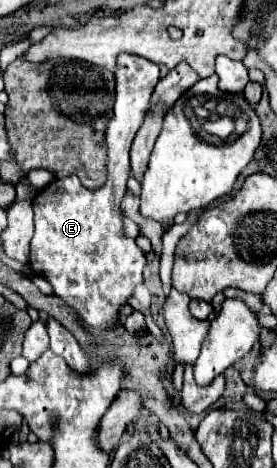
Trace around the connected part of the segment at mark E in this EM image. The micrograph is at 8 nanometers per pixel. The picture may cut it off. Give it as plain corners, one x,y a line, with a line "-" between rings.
121,53
117,57
115,79
115,115
105,139
109,147
107,183
97,191
89,191
75,175
69,175
55,179
33,197
35,235
31,239
29,265
33,273
53,285
57,297
81,315
83,327
91,335
103,335
119,323
117,309
127,303
133,289
143,281
145,267
145,255
135,245
135,239
123,235
121,199
127,189
127,177
131,175
131,143
149,109
149,99
159,81
159,65
137,55

